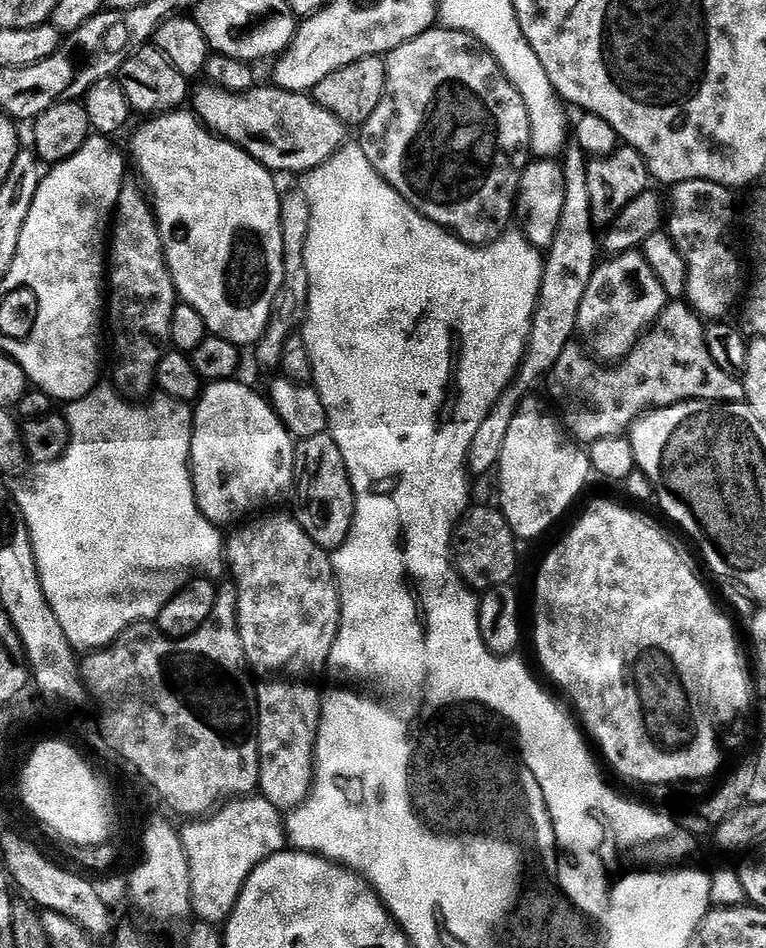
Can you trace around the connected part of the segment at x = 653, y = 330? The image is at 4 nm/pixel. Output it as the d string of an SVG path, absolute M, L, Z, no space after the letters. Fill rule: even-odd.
M687 302L669 303L660 319L632 347L631 354L611 366L597 362L579 343L573 342L566 350L562 350L562 358L554 362L553 368L556 370L556 376L547 376L546 380L560 380L560 376L564 376L564 380L572 380L572 384L546 384L547 395L552 400L560 396L555 407L562 417L563 427L577 441L588 446L598 438L625 435L638 417L653 408L681 404L683 400L732 402L738 396L737 377L722 370L718 362L710 358L705 321L697 316Z

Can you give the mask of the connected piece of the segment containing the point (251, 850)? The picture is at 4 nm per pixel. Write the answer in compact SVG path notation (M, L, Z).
M251 795L249 797L241 797L233 799L228 803L225 803L215 814L209 815L207 818L196 818L187 821L184 828L181 827L181 840L183 842L183 848L186 850L188 865L191 868L191 892L192 892L192 911L193 915L200 919L203 923L211 924L224 924L230 914L233 912L234 906L237 904L237 900L240 897L241 891L245 886L245 882L248 881L250 874L261 864L264 860L268 860L269 857L283 851L287 847L287 829L284 821L283 813L281 809L276 808L273 804L264 797Z

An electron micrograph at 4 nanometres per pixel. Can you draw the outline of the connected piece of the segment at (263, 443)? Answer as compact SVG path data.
M233 378L231 380L217 380L209 383L207 387L201 391L200 399L195 401L194 404L194 415L192 418L192 485L196 488L196 501L202 510L202 514L209 522L217 526L225 526L224 524L232 523L232 525L235 525L237 522L243 521L245 518L267 509L264 508L267 504L272 504L275 500L282 499L287 492L289 495L289 493L293 491L296 482L297 441L285 424L280 421L280 417L277 416L276 411L273 410L271 403L269 403L265 397L263 400L254 389L247 388L246 385L239 384L238 381L239 379Z

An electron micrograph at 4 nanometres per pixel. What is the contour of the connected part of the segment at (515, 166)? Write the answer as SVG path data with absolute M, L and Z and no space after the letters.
M433 26L429 32L418 34L410 42L402 42L394 51L389 52L384 60L386 66L386 86L382 90L382 102L378 102L378 110L370 114L370 118L359 129L358 143L366 154L370 166L378 170L382 177L395 192L414 210L418 210L426 218L430 218L439 228L447 228L449 232L462 242L477 246L487 246L505 232L509 231L514 220L516 196L520 192L520 179L524 169L530 163L532 152L532 131L530 130L530 114L526 110L526 102L522 94L506 78L506 74L498 66L498 62L478 43L469 32L458 32L455 28Z

